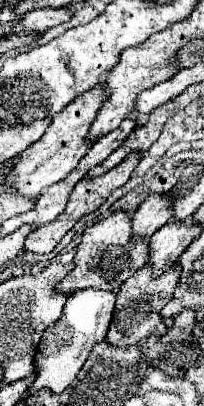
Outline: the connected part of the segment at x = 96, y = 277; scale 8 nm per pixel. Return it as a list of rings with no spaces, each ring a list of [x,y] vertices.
[[[114,212],[108,218],[84,230],[82,242],[78,244],[78,252],[74,256],[76,266],[66,278],[62,278],[62,282],[56,286],[56,292],[72,294],[84,288],[116,292],[124,280],[128,280],[136,270],[140,270],[146,264],[146,258],[148,246],[144,240],[130,236],[130,218],[126,216],[126,212]]]

